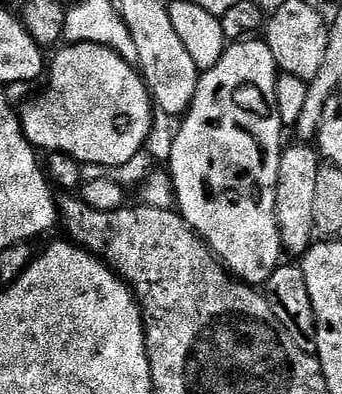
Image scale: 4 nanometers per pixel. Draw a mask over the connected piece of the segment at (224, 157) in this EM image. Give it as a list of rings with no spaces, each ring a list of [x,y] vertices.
[[[260,38],[235,41],[223,52],[218,64],[201,73],[197,92],[170,148],[170,167],[177,211],[184,209],[184,182],[272,182],[276,200],[278,172],[284,149],[282,113],[276,98],[278,67],[267,43]]]

